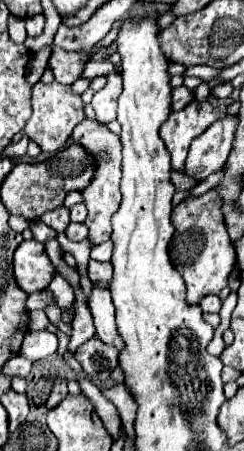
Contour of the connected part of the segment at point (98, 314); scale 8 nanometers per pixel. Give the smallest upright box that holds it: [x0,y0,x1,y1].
[87,284,121,350]

